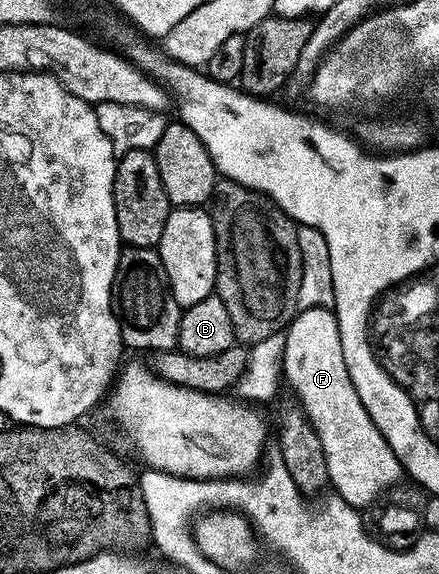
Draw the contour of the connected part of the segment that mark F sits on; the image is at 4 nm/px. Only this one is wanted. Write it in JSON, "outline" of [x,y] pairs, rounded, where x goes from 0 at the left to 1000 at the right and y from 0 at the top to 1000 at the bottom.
{"outline":[[[752,537],[692,538],[674,544],[672,554],[663,557],[649,578],[654,596],[645,618],[642,655],[651,669],[663,669],[665,681],[681,690],[679,704],[729,760],[747,807],[752,850],[797,880],[843,883],[856,878],[884,852],[902,850],[916,840],[909,836],[920,836],[918,808],[904,800],[904,793],[895,793],[895,779],[877,772],[877,758],[859,751],[850,730],[841,730],[813,688],[813,674],[804,674],[804,660],[795,660],[795,646],[786,639],[786,618],[777,611],[772,557]]]}

